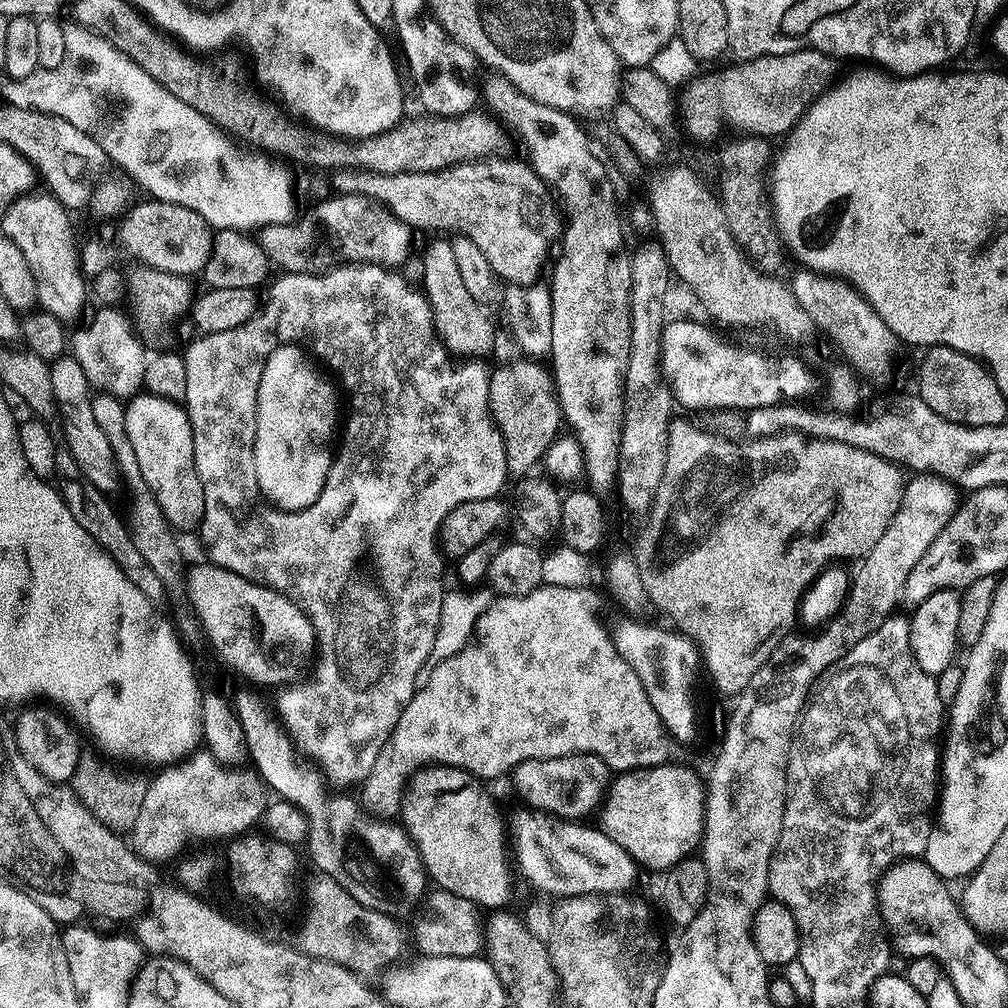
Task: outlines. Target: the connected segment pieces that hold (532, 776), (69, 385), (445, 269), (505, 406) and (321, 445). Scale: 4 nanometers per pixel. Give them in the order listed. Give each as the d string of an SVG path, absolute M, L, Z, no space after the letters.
M574 755L524 761L511 773L523 800L537 812L547 812L569 822L580 822L601 807L614 779L613 773L596 756Z
M71 354L63 355L59 360L50 364L52 369L52 381L54 382L54 394L57 404L64 407L62 421L66 428L66 445L71 450L78 466L81 468L82 476L98 488L100 492L112 494L112 491L122 484L122 473L116 464L116 455L110 446L106 433L98 426L92 409L93 393L86 374L82 374L82 366Z
M451 239L429 240L432 241L422 248L425 264L422 291L432 308L432 323L436 325L437 332L450 352L457 355L460 353L461 356L476 356L480 354L480 350L488 351L496 340L496 330L488 318L489 311L474 300L462 282Z
M519 358L513 362L509 368L500 368L491 373L490 382L490 406L492 416L500 425L500 430L504 434L504 445L508 455L508 471L524 472L527 468L537 467L538 462L543 461L548 447L556 441L560 426L562 427L562 415L559 398L556 393L556 383L553 380L553 373L547 367L543 368L543 363L532 358Z
M283 343L272 352L264 364L256 399L258 426L254 450L259 486L268 503L283 512L309 508L322 494L334 459L333 449L328 447L332 444L332 431L338 428L335 390L320 377L309 353L293 344Z

